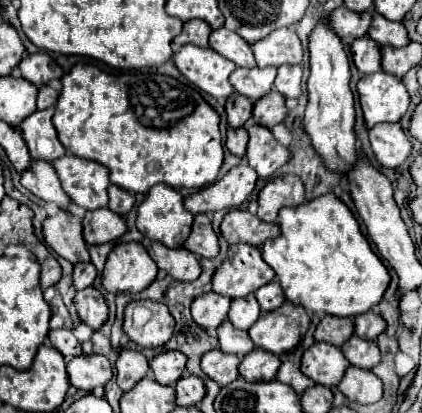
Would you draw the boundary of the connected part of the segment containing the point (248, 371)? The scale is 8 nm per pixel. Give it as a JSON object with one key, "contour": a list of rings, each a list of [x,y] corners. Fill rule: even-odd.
{"contour":[[[255,348],[241,360],[239,374],[249,382],[253,380],[267,382],[275,378],[279,366],[281,366],[279,356],[275,356],[273,352],[263,352],[263,348]]]}

